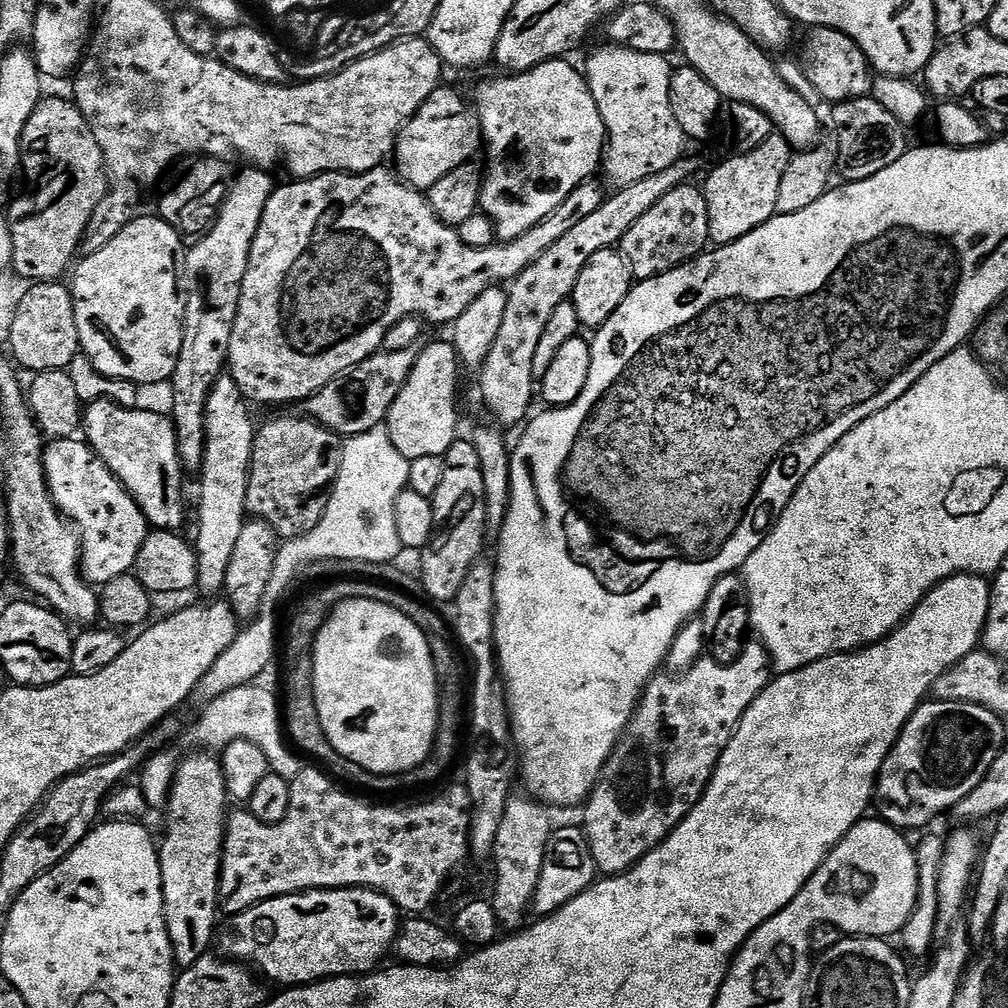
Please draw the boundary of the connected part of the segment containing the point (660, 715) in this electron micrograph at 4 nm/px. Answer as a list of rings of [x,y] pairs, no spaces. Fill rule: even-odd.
[[[748,642],[733,664],[719,664],[711,658],[702,658],[690,666],[690,670],[664,675],[657,674],[649,680],[628,728],[610,754],[582,808],[582,831],[588,839],[590,854],[594,854],[597,873],[604,878],[629,872],[688,817],[712,781],[712,771],[716,769],[726,746],[730,746],[733,734],[740,727],[740,719],[754,698],[758,698],[773,679],[774,672],[764,645]]]

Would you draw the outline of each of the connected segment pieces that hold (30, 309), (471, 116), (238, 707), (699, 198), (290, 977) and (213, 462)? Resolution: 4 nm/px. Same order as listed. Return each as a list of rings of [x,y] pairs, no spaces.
[[[64,282],[33,283],[14,314],[13,328],[9,331],[8,340],[10,352],[15,363],[21,369],[29,368],[29,373],[32,374],[67,369],[68,363],[82,352],[72,294],[67,283],[60,283]]]
[[[441,86],[434,90],[434,94],[430,94],[430,98],[419,108],[416,115],[404,123],[394,141],[395,171],[403,183],[417,190],[432,188],[434,182],[438,182],[443,176],[459,173],[459,168],[475,154],[476,143],[481,143],[482,140],[482,129],[479,115],[469,101],[468,104],[454,89]]]
[[[255,683],[238,686],[237,689],[229,690],[221,697],[205,703],[204,713],[197,718],[196,725],[192,728],[192,740],[200,750],[223,750],[227,744],[235,740],[254,742],[254,746],[262,746],[262,754],[266,754],[271,771],[290,782],[300,773],[301,757],[288,753],[289,745],[282,731],[282,712],[278,707],[277,697],[275,700],[266,689],[256,687]]]
[[[689,182],[670,190],[670,194],[646,210],[646,214],[642,214],[642,218],[638,218],[620,240],[618,250],[626,258],[637,281],[666,274],[680,264],[695,260],[709,247],[706,198],[703,191],[694,185]]]
[[[317,888],[311,892],[296,892],[293,896],[279,896],[273,900],[255,904],[254,907],[246,909],[245,912],[241,912],[238,916],[228,916],[225,921],[225,924],[223,921],[218,928],[218,946],[220,942],[221,950],[219,949],[219,951],[227,959],[233,962],[240,961],[251,966],[265,981],[273,980],[276,984],[284,984],[280,986],[299,986],[317,980],[327,980],[333,976],[358,976],[377,971],[385,963],[385,961],[383,962],[384,955],[387,952],[389,955],[393,951],[396,936],[400,933],[402,913],[396,907],[394,901],[386,898],[380,892],[374,891],[373,888]]]
[[[230,374],[219,376],[208,395],[204,411],[204,467],[198,473],[200,479],[200,521],[197,522],[196,585],[206,595],[212,596],[223,589],[226,570],[230,566],[230,554],[242,526],[246,523],[246,490],[248,468],[252,464],[252,437],[254,423],[248,417],[249,405],[238,390]]]

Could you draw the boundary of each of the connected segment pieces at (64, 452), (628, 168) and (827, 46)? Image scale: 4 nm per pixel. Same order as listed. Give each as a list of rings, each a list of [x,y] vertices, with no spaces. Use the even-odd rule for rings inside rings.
[[[83,439],[52,440],[45,447],[44,461],[52,501],[80,533],[81,576],[93,586],[102,586],[114,578],[129,575],[136,567],[138,550],[150,531],[136,499]]]
[[[607,46],[608,48],[600,48],[588,60],[588,68],[586,67],[586,79],[588,81],[588,89],[594,98],[594,102],[598,106],[598,110],[602,116],[604,130],[606,133],[607,144],[602,155],[602,172],[605,172],[610,179],[616,183],[617,189],[626,186],[634,186],[634,182],[638,182],[641,178],[647,178],[649,174],[659,174],[662,170],[666,170],[666,166],[674,166],[674,162],[678,162],[685,155],[684,144],[686,145],[686,137],[682,126],[678,126],[678,118],[674,118],[674,110],[670,106],[670,82],[672,81],[673,65],[667,64],[667,59],[658,54],[646,54],[638,50],[630,50],[629,48],[621,48],[619,46]]]
[[[809,27],[807,32],[798,63],[808,80],[807,85],[816,88],[823,101],[840,103],[871,91],[870,65],[862,49],[848,35],[832,27]]]

